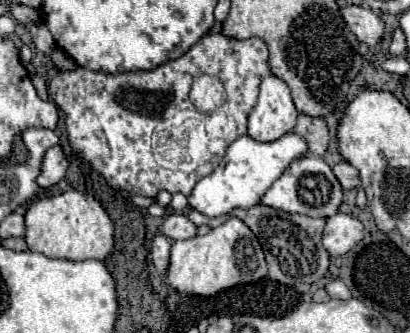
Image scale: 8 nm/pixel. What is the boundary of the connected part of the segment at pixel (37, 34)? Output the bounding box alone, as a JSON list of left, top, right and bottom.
[28,24,54,54]

